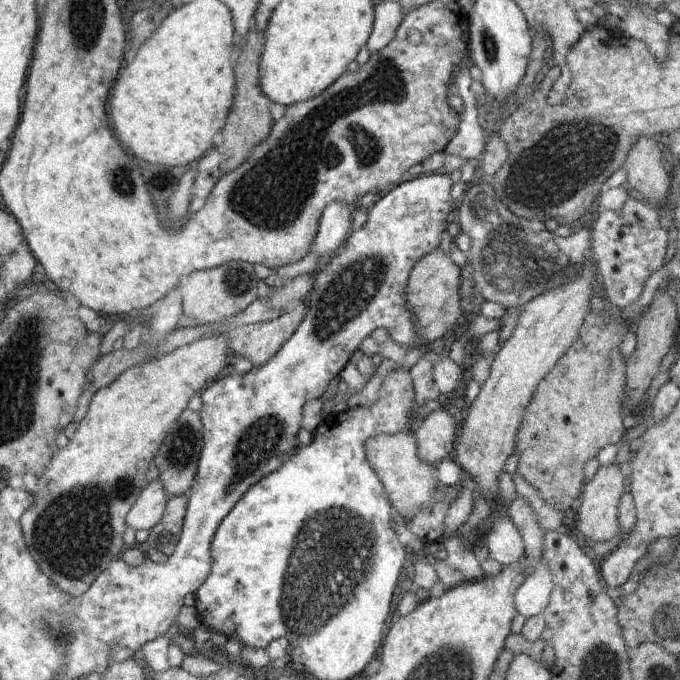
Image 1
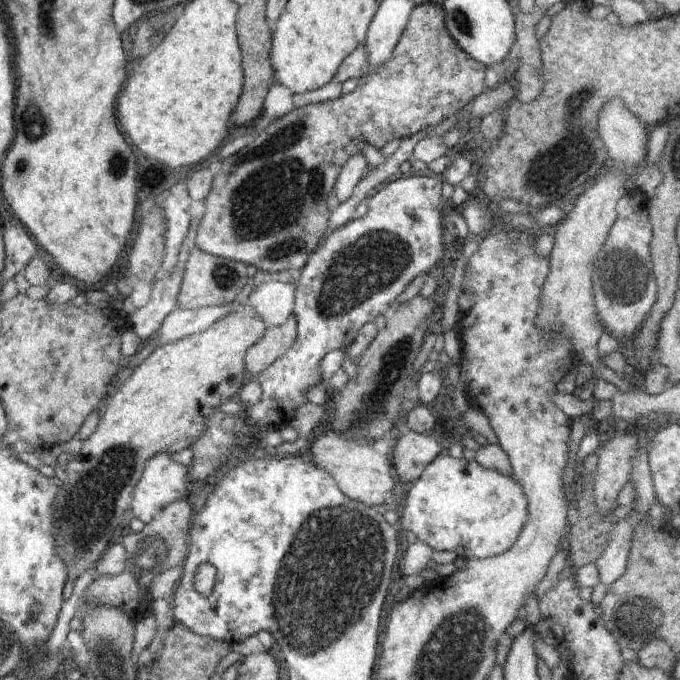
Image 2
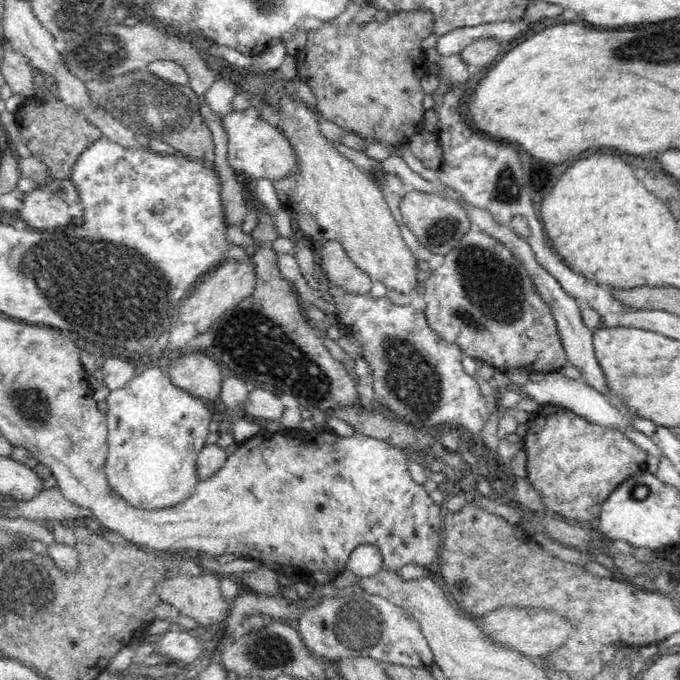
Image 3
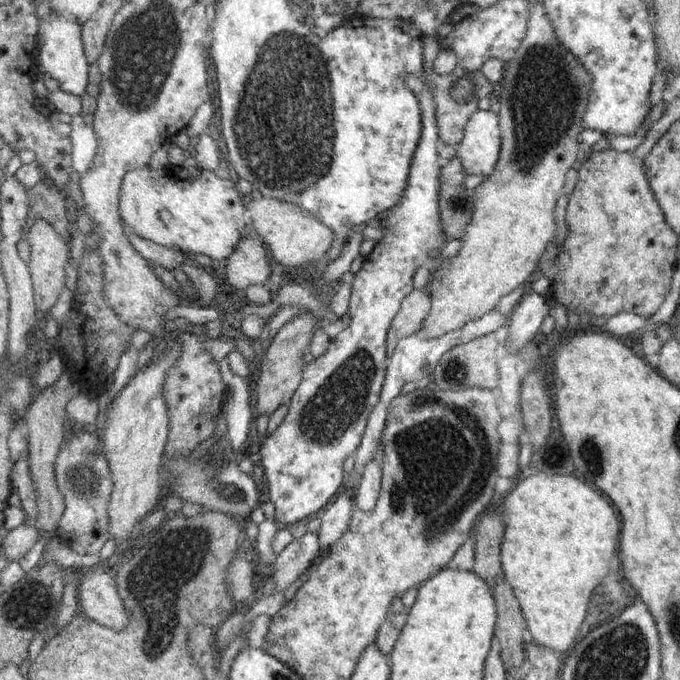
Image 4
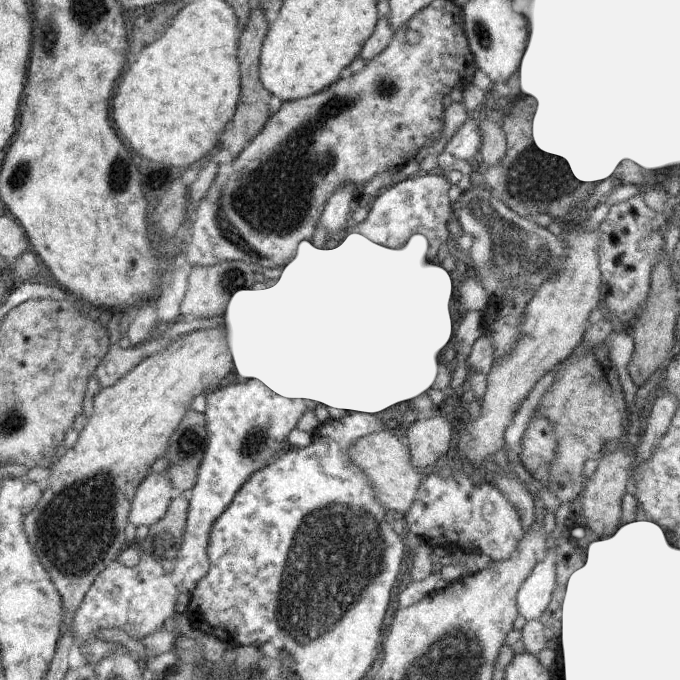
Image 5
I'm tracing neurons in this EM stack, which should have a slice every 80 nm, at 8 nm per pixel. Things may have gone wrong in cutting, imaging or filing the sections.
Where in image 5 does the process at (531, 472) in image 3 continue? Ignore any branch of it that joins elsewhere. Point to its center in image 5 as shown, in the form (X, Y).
(263, 209)

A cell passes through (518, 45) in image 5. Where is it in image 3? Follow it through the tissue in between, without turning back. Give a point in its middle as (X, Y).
(655, 524)

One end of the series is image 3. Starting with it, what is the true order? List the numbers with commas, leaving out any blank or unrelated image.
3, 2, 4, 5, 1

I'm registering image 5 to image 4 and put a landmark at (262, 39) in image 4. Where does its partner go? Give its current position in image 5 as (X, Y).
(324, 649)

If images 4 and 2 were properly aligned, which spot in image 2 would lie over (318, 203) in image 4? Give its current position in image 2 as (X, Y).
(332, 486)

